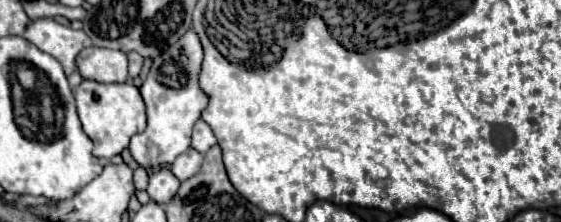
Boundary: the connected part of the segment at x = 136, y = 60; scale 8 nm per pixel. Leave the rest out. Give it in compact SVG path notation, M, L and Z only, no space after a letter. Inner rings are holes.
M127 53L129 59L129 79L135 79L143 67L143 57L139 53Z

